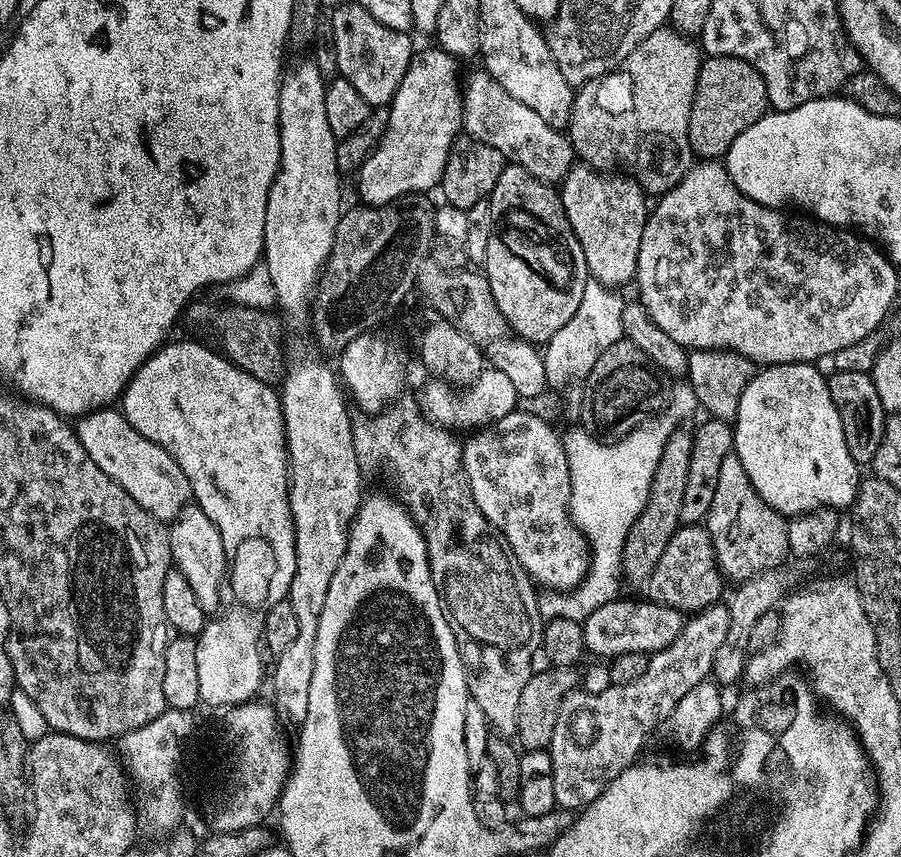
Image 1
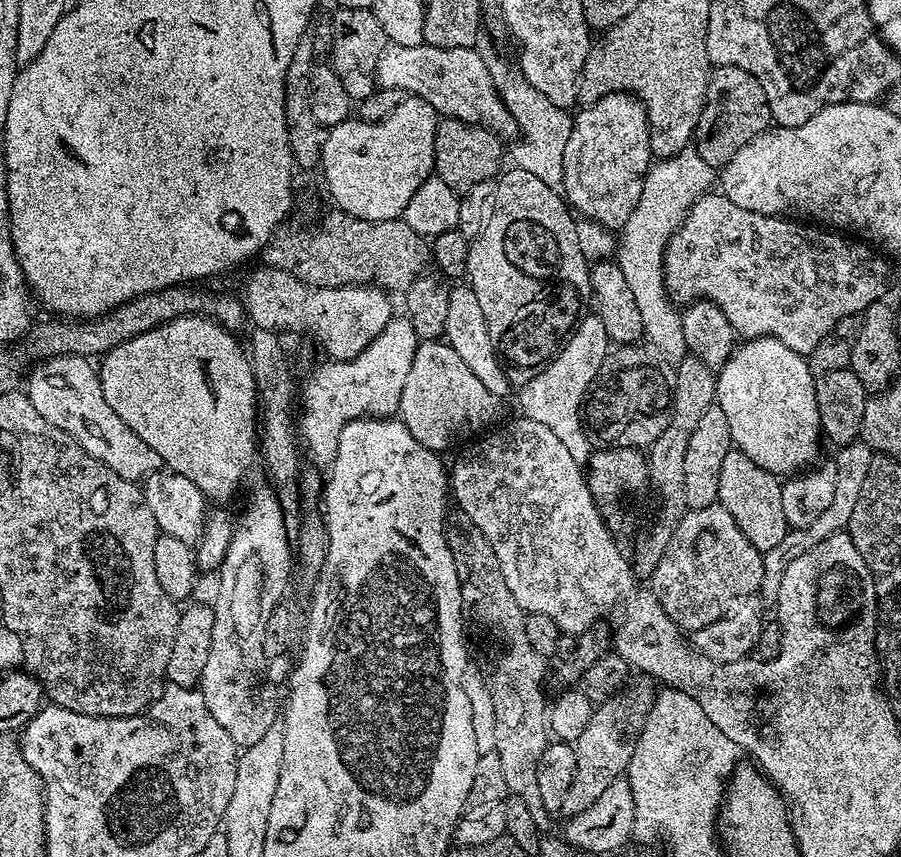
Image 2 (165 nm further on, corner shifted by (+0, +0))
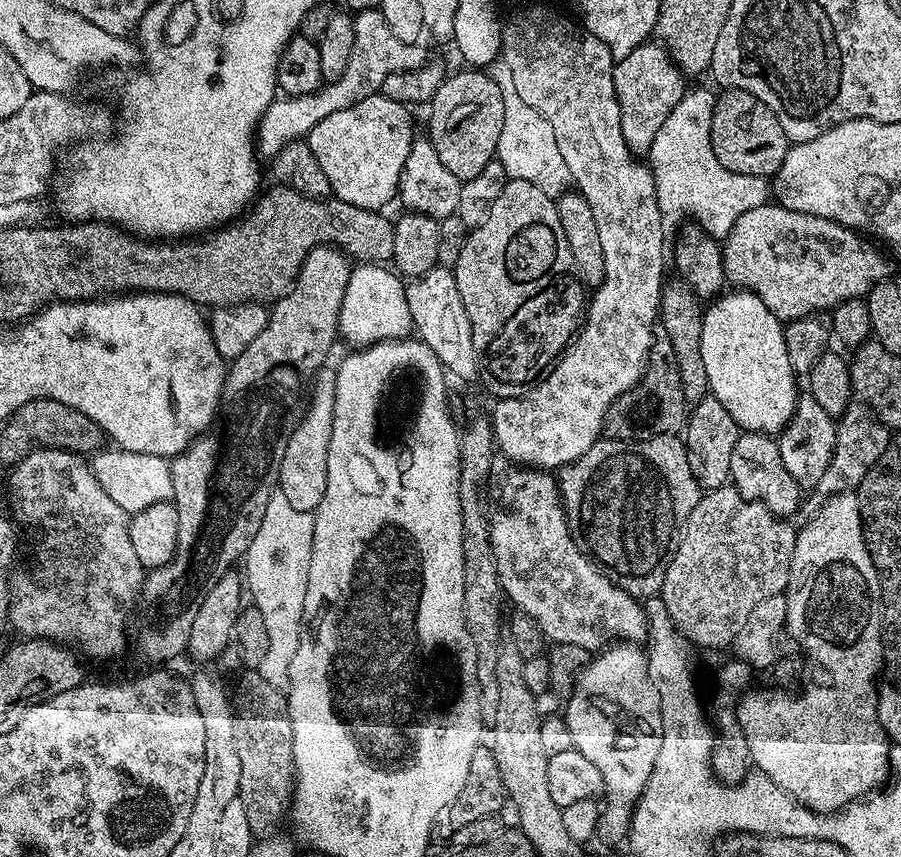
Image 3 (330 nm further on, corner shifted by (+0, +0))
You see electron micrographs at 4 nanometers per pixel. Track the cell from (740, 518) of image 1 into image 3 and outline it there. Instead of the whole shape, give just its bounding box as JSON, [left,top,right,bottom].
[730,432,802,518]

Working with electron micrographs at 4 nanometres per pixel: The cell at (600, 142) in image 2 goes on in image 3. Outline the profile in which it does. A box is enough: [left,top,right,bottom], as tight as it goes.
[612,42,686,154]

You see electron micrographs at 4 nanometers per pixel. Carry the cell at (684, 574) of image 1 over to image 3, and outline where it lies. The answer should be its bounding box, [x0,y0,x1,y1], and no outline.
[658,488,797,648]

